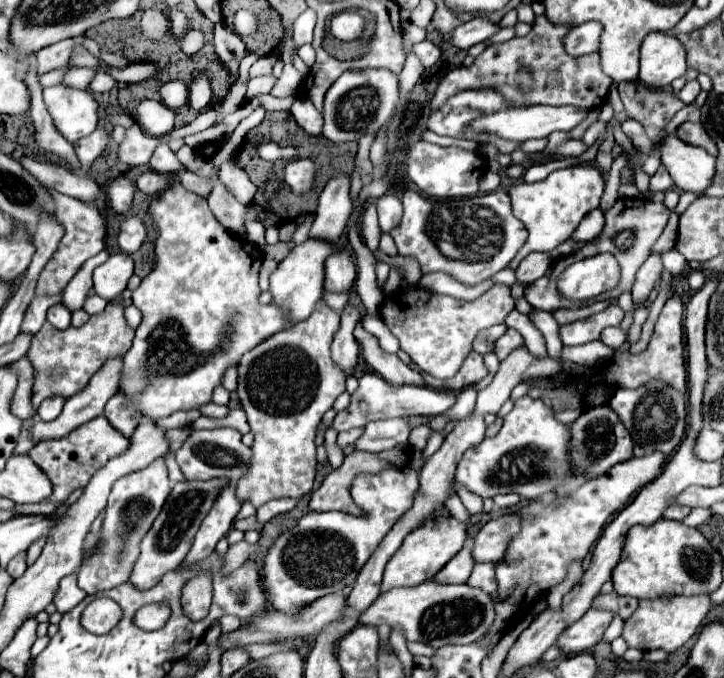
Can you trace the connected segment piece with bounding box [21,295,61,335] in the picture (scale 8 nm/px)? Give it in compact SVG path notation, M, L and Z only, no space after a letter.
M57 295L57 297L35 297L29 305L29 309L25 311L25 319L21 323L21 333L29 333L29 335L33 333L35 335L45 321L47 309L59 301L61 301L61 295Z

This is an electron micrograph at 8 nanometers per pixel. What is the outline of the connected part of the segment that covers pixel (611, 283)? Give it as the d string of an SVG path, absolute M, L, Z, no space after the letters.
M601 253L595 257L581 259L581 261L573 263L571 267L567 267L559 279L559 293L565 297L571 297L571 299L593 299L599 293L611 291L613 287L617 287L617 281L619 281L617 259L611 253Z

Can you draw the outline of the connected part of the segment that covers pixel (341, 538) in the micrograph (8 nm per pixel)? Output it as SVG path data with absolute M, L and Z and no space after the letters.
M409 467L401 471L385 469L375 475L359 475L353 481L351 495L367 517L353 517L339 511L309 511L303 515L293 531L281 533L263 557L261 581L269 603L285 613L297 613L301 605L351 585L387 531L413 505L417 485L419 475Z

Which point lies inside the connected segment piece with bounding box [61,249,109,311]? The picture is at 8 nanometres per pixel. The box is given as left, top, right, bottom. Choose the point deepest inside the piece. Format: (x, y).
(75, 293)

